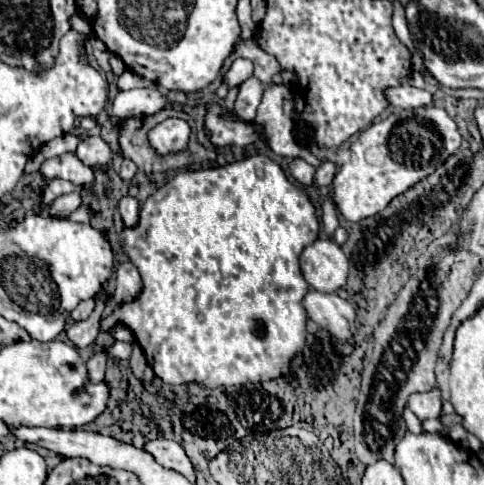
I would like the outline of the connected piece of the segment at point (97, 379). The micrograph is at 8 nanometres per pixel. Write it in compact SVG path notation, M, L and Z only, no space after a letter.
M101 351L101 353L95 353L87 361L87 373L89 373L87 383L101 383L103 381L103 375L105 375L105 359L107 359L107 353Z

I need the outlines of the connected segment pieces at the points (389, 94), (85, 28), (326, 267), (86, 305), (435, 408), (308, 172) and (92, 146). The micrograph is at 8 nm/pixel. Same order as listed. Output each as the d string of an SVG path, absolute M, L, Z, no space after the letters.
M401 83L397 87L387 87L385 97L391 107L399 109L417 109L431 103L431 93L425 89L417 89L409 83Z
M73 15L71 17L71 27L75 29L75 31L79 31L81 35L83 35L83 39L85 41L89 41L89 31L91 31L91 27L89 27L89 21L85 19L85 17L81 17L81 15Z
M317 239L301 253L301 273L313 289L335 293L347 283L349 263L335 241Z
M93 299L81 301L81 303L71 311L71 319L73 319L73 321L83 321L83 319L87 319L87 317L91 315L93 307L95 307L95 301L93 301Z
M435 387L427 393L411 393L407 399L407 407L419 417L437 417L441 415L441 391Z
M291 159L289 163L289 171L291 171L291 177L301 183L301 185L311 185L313 183L313 175L315 175L315 167L305 163L303 159Z
M93 135L93 137L89 137L77 145L75 155L87 167L97 167L97 165L111 161L111 147L99 135Z

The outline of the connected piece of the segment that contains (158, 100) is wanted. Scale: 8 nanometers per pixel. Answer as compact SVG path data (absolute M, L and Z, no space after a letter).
M141 87L141 89L129 89L119 91L111 113L119 119L129 119L137 115L153 115L161 111L167 105L167 97L159 87Z

